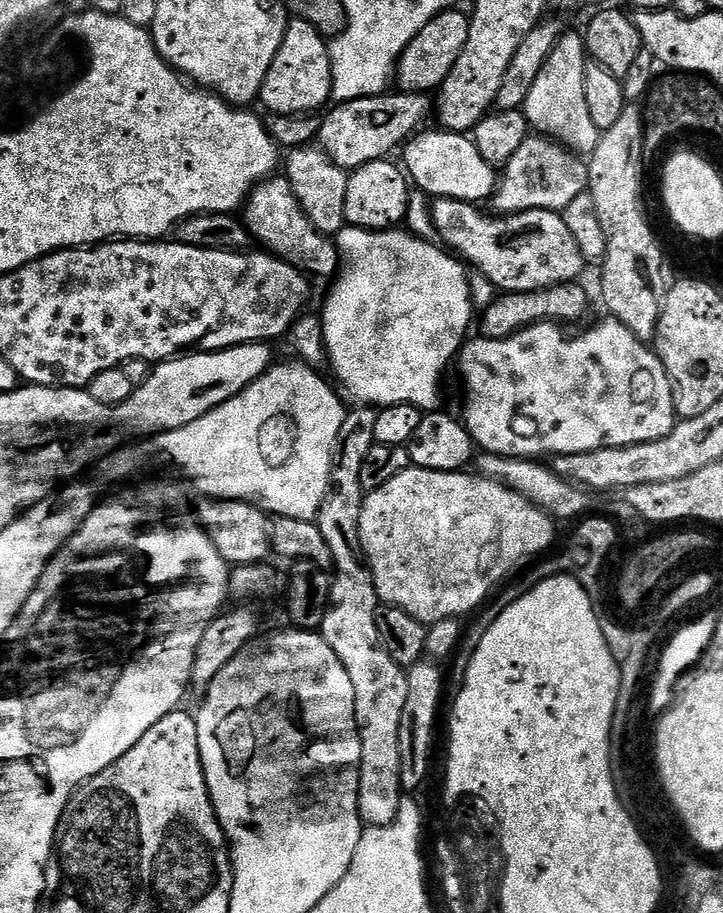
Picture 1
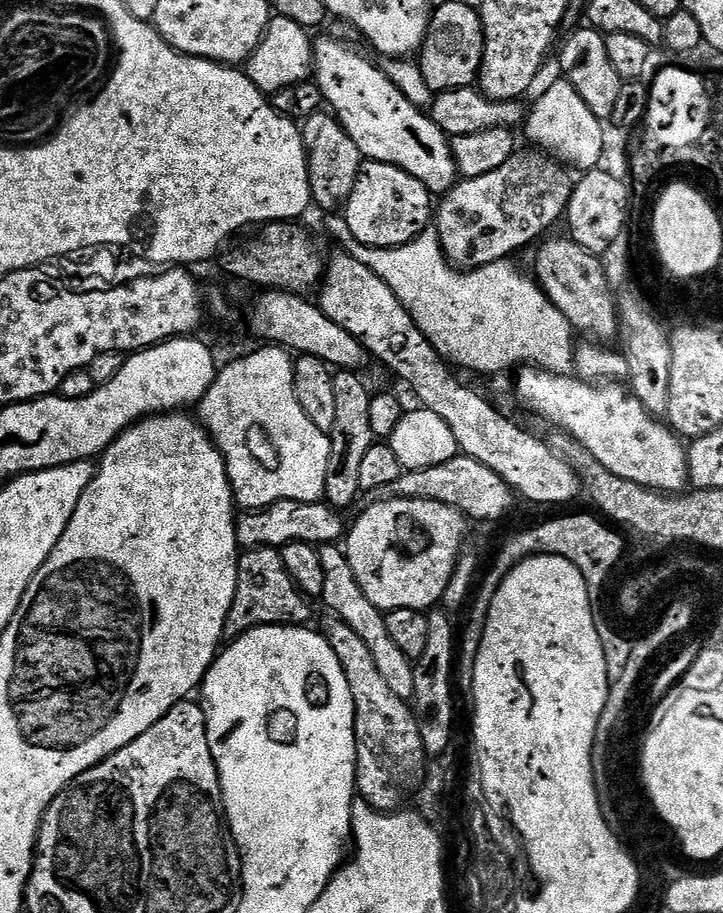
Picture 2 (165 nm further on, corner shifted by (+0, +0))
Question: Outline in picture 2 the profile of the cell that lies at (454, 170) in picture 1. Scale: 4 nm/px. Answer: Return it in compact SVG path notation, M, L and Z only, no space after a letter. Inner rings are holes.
M328 36L317 39L314 47L314 79L322 90L325 105L340 121L346 134L354 138L354 146L358 146L365 160L398 166L418 178L433 194L448 192L458 183L449 137L433 122L431 115L413 106L406 94L390 82L379 63L376 65L370 57Z

